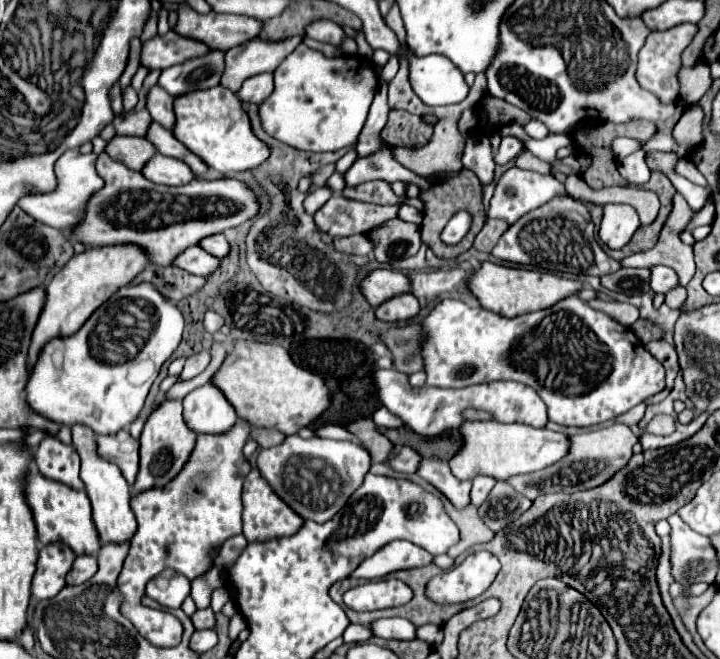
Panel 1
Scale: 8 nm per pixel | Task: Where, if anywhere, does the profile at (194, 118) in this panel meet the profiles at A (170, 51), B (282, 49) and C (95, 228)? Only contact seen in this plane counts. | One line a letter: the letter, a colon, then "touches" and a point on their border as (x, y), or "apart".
A: apart
B: touches (228, 89)
C: touches (226, 175)

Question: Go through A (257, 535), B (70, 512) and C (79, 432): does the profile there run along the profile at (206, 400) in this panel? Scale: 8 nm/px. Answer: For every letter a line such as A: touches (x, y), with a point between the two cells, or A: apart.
A: apart
B: apart
C: apart

